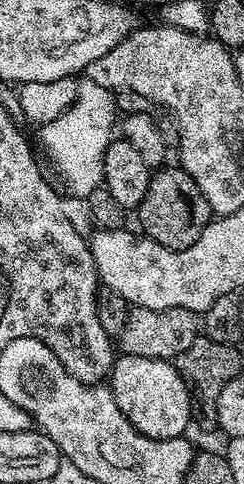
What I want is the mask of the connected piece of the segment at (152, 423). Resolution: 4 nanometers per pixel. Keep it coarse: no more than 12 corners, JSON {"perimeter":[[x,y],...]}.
{"perimeter":[[119,356],[108,384],[136,431],[187,432],[190,389],[171,362]]}

